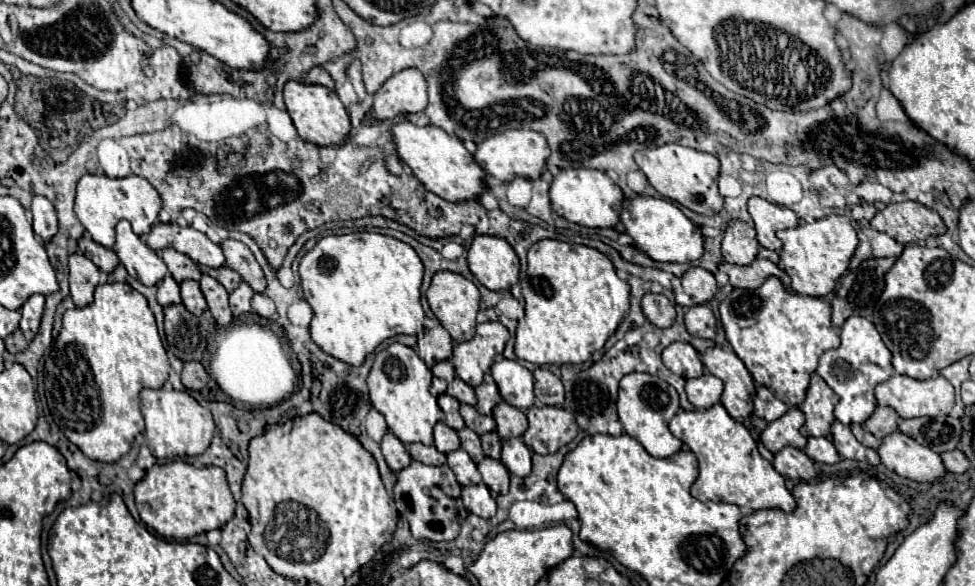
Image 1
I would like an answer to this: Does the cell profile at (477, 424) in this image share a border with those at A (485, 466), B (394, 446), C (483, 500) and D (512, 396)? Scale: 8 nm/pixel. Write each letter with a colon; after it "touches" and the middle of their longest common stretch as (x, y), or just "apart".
A: apart
B: apart
C: apart
D: apart

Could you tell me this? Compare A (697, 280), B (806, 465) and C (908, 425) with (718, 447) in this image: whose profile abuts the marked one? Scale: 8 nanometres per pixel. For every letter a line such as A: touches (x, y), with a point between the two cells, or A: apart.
A: apart
B: touches (776, 470)
C: apart

